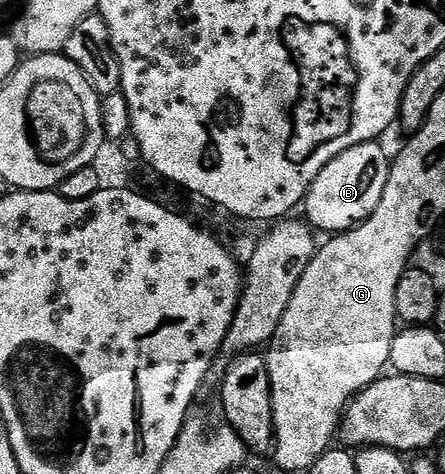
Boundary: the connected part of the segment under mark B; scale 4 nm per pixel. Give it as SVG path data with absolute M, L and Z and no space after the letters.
M381 141L365 142L356 148L348 148L340 156L336 156L336 160L332 160L320 172L320 176L316 176L316 180L310 185L310 190L306 193L304 203L305 221L309 223L315 231L330 230L326 232L341 232L350 230L353 226L359 226L366 217L374 211L376 204L380 204L380 196L384 196L384 184L388 184L388 176L390 175L391 159L386 158L386 154L382 151Z

